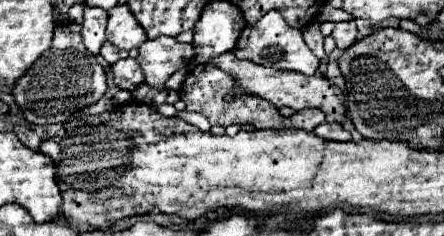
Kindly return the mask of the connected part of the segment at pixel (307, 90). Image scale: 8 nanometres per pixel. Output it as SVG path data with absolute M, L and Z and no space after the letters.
M223 52L215 58L209 60L209 64L219 66L221 70L225 70L227 74L231 74L235 78L235 88L251 94L251 96L259 96L265 98L269 102L273 102L277 108L281 106L289 106L293 110L303 110L303 108L319 108L323 110L331 120L341 122L345 108L343 108L343 96L341 90L337 86L333 86L327 78L323 76L305 76L299 72L283 72L283 70L275 70L275 68L265 68L265 66L255 66L255 62L247 62L247 60L239 60L235 58L233 52Z

